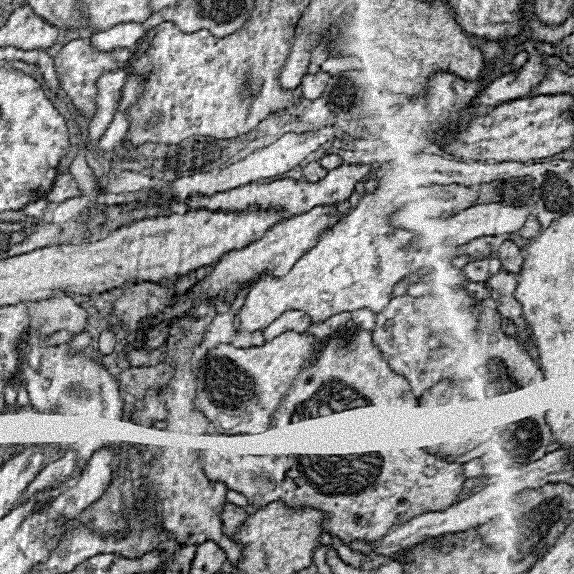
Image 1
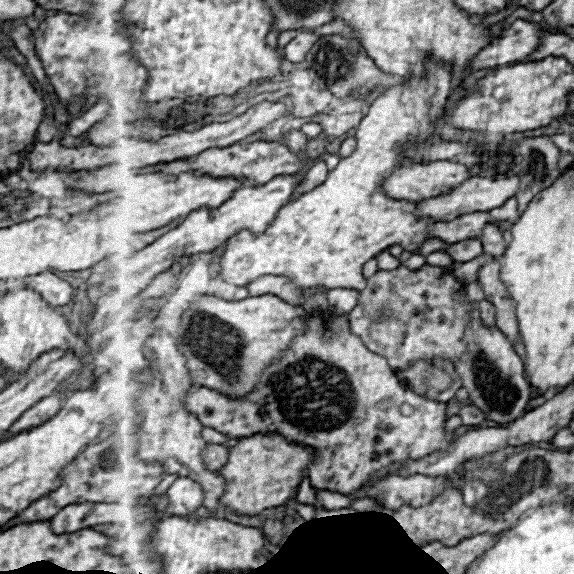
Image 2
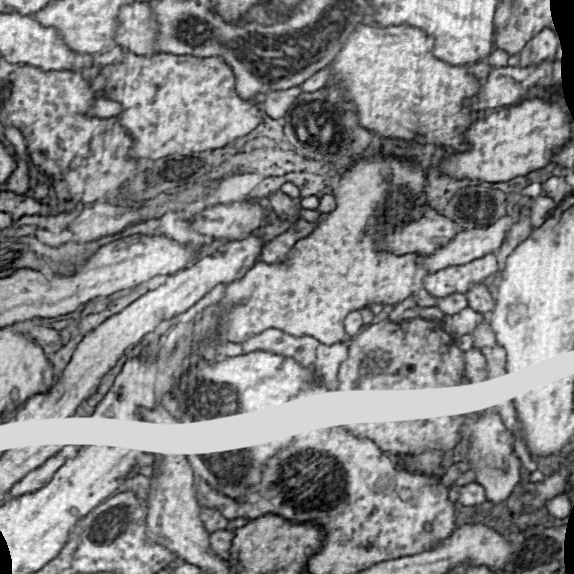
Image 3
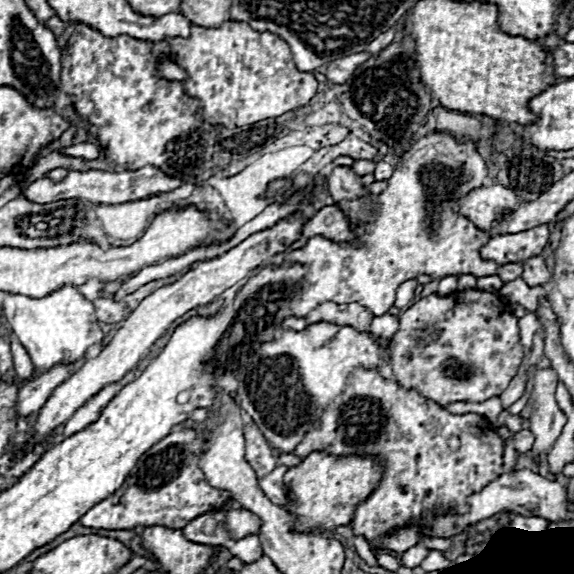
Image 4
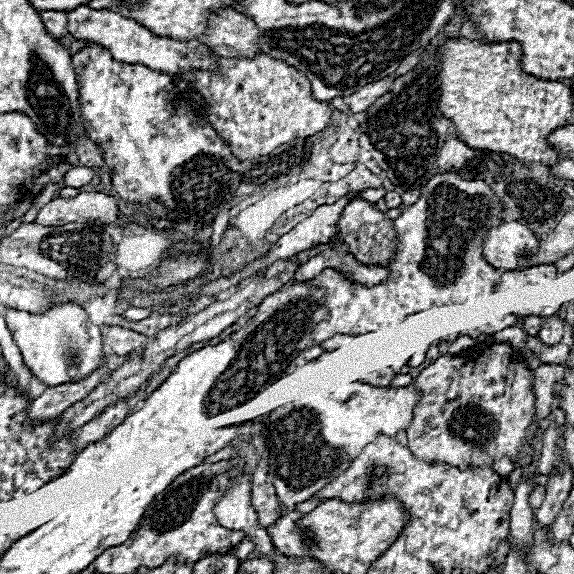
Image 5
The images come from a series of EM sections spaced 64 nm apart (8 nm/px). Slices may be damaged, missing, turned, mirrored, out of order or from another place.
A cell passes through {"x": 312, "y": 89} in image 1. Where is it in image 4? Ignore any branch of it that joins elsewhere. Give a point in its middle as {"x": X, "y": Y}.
{"x": 338, "y": 73}

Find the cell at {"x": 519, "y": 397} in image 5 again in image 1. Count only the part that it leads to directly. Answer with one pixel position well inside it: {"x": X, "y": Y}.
{"x": 421, "y": 337}

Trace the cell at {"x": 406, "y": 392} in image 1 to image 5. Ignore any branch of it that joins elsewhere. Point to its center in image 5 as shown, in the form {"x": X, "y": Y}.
{"x": 444, "y": 543}

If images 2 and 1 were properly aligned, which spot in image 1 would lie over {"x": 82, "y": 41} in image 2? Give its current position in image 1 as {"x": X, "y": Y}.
{"x": 99, "y": 65}

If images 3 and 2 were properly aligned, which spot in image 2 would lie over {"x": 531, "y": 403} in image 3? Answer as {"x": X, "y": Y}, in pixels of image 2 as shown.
{"x": 540, "y": 331}

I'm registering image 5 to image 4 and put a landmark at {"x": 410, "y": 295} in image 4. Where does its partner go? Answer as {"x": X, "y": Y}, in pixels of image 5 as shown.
{"x": 427, "y": 353}

